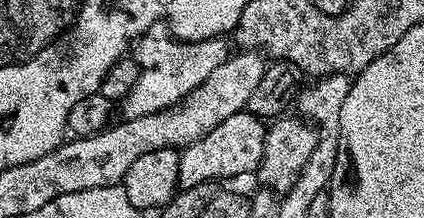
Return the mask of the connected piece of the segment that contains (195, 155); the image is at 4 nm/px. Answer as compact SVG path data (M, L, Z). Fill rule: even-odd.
M238 111L233 117L221 121L217 129L205 133L188 147L182 148L179 160L178 183L180 190L193 188L201 183L220 181L219 179L235 179L238 175L247 175L258 172L262 154L265 153L265 141L268 128L264 120L258 119L250 111Z

